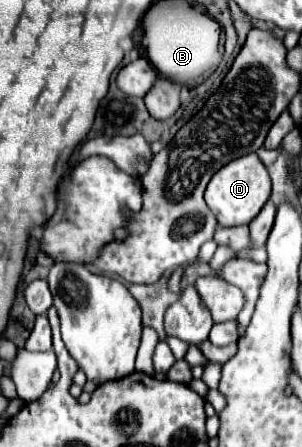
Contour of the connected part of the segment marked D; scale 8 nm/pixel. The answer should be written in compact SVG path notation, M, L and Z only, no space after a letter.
M251 153L247 157L233 159L211 177L205 191L205 203L221 227L237 227L237 225L249 225L263 209L269 195L271 195L269 173L265 165L259 161L259 157Z

